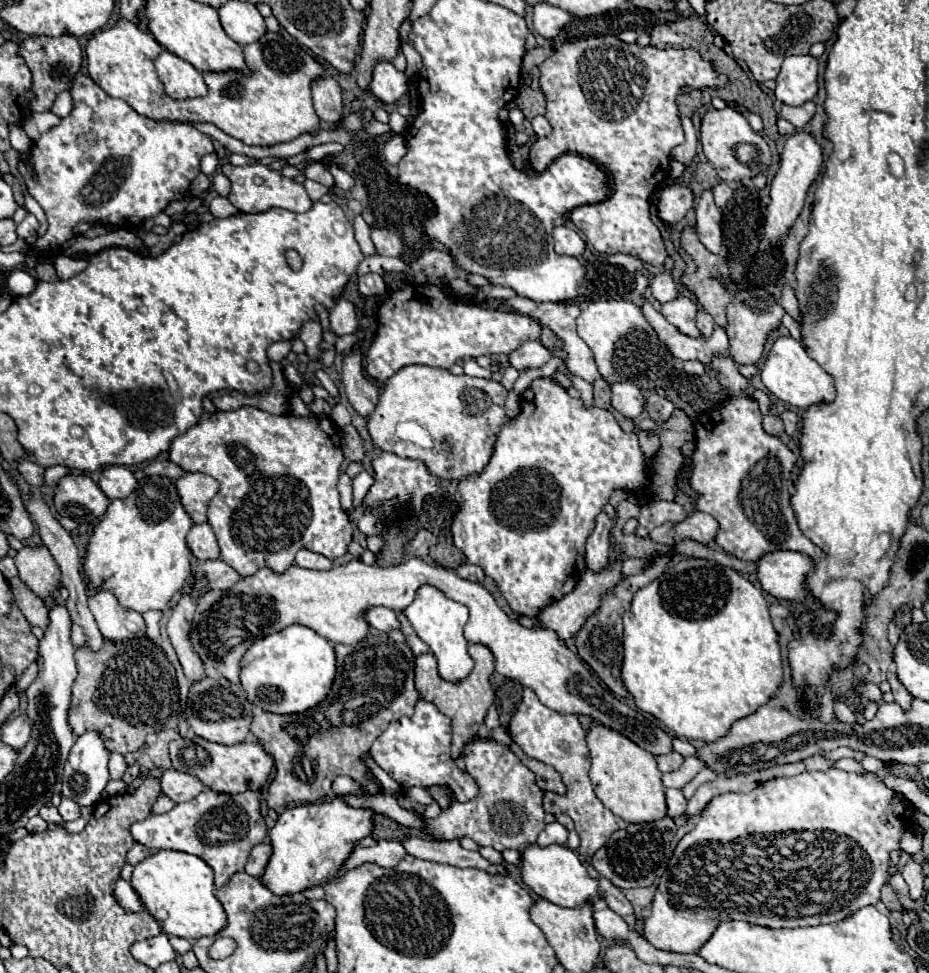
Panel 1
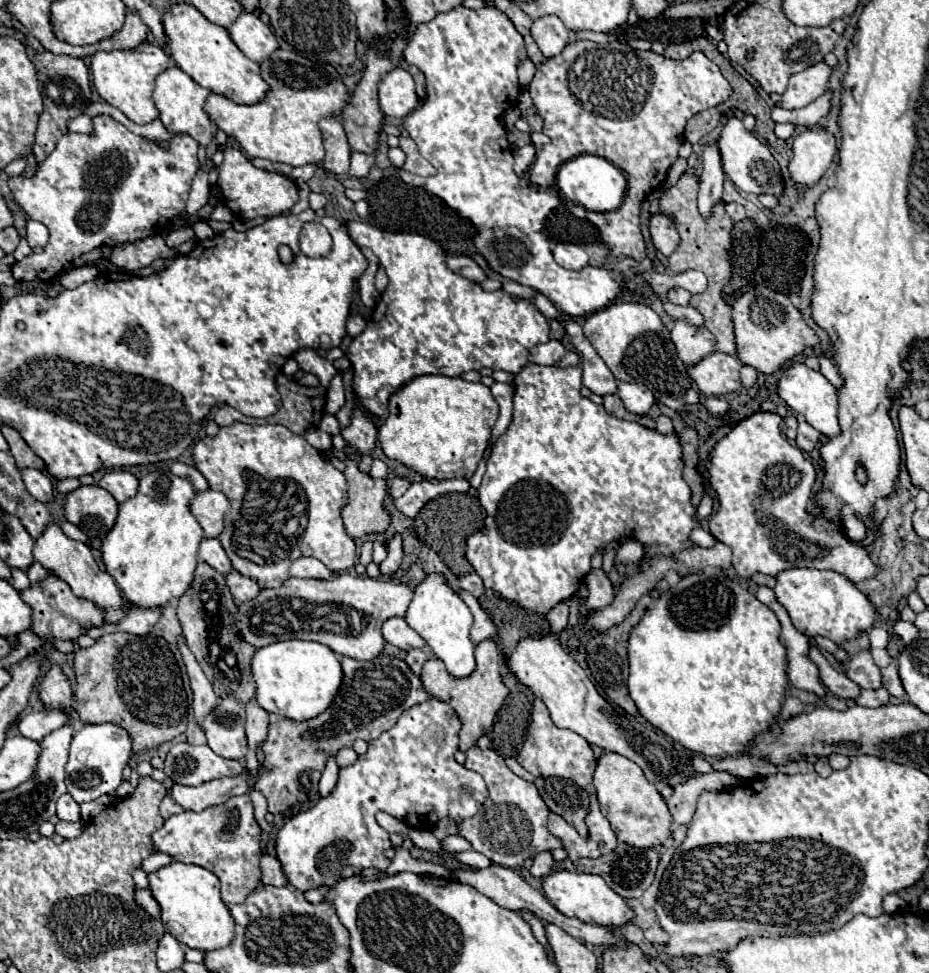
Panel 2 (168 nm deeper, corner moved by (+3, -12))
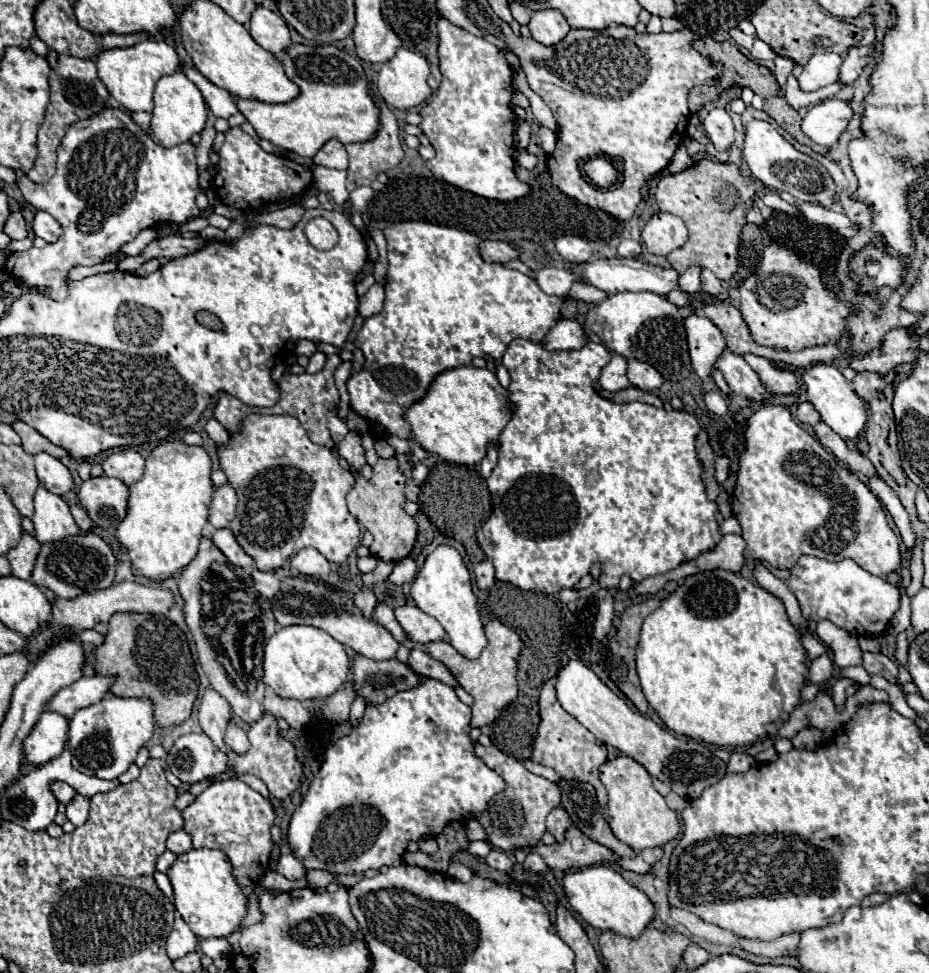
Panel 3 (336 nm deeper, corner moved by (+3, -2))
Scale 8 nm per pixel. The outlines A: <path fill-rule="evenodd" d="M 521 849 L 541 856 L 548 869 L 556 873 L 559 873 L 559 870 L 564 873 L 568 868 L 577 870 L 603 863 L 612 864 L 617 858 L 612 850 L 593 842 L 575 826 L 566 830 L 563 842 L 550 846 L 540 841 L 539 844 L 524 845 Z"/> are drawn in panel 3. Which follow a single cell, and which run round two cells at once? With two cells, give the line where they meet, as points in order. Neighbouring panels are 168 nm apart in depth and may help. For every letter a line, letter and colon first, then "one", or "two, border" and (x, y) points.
A: one

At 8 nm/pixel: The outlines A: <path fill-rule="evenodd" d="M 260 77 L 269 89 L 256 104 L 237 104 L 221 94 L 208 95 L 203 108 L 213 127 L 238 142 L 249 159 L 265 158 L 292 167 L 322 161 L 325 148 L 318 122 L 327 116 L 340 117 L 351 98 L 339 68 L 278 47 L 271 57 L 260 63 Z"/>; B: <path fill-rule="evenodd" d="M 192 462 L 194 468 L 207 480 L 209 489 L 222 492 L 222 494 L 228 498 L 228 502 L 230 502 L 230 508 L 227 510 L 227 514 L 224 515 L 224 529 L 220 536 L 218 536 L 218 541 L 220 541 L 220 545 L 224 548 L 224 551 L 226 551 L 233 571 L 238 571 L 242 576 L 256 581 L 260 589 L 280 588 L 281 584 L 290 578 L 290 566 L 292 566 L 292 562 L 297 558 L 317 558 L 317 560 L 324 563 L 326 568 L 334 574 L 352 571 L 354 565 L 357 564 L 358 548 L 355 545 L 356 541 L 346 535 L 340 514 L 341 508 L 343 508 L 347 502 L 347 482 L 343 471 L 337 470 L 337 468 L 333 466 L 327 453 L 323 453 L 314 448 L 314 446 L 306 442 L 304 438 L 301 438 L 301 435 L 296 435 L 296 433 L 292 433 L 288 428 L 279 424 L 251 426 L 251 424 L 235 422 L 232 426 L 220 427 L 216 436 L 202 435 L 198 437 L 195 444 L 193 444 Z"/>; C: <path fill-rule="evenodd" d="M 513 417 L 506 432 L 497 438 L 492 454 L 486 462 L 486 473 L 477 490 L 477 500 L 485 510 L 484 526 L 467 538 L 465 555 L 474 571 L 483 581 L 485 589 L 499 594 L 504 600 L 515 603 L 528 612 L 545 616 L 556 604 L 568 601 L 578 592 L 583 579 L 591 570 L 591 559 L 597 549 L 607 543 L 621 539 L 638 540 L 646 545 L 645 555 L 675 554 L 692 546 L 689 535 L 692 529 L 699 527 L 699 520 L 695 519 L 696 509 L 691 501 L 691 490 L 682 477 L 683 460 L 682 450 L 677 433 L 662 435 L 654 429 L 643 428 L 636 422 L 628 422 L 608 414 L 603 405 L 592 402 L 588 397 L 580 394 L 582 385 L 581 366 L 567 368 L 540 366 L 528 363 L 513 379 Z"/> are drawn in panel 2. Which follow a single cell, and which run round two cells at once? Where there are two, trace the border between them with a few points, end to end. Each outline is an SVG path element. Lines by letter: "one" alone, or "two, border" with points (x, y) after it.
A: one
B: one
C: one

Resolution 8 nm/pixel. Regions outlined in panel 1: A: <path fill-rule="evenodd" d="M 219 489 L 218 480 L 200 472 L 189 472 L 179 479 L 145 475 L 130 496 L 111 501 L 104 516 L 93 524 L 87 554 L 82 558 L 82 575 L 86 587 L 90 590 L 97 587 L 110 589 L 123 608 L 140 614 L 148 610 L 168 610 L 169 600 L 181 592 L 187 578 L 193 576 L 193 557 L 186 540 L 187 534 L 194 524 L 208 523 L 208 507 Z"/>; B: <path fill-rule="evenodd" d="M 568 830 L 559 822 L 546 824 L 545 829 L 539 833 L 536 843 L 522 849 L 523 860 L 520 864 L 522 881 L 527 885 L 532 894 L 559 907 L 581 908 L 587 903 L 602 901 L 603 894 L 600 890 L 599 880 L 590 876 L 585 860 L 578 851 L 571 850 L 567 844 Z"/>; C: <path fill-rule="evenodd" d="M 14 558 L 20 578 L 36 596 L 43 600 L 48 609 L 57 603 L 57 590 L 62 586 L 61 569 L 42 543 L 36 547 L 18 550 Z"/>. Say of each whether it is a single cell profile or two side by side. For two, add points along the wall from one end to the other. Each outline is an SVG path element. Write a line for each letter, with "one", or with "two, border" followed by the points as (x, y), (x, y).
A: two, border (175, 479), (174, 483), (180, 502), (194, 523)
B: two, border (536, 842), (540, 847), (552, 843), (564, 845)
C: one

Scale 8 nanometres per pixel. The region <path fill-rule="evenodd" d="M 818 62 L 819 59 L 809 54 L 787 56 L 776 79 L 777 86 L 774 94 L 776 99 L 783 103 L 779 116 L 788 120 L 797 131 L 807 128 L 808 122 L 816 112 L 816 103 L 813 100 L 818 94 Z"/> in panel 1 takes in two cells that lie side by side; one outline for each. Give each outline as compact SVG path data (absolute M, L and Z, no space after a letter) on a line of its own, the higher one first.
M809 54L787 56L776 79L776 99L795 107L813 101L818 94L818 62Z
M807 101L802 106L789 106L783 104L779 116L782 116L785 120L788 120L797 131L807 128L808 122L813 118L815 114L816 103L814 101Z

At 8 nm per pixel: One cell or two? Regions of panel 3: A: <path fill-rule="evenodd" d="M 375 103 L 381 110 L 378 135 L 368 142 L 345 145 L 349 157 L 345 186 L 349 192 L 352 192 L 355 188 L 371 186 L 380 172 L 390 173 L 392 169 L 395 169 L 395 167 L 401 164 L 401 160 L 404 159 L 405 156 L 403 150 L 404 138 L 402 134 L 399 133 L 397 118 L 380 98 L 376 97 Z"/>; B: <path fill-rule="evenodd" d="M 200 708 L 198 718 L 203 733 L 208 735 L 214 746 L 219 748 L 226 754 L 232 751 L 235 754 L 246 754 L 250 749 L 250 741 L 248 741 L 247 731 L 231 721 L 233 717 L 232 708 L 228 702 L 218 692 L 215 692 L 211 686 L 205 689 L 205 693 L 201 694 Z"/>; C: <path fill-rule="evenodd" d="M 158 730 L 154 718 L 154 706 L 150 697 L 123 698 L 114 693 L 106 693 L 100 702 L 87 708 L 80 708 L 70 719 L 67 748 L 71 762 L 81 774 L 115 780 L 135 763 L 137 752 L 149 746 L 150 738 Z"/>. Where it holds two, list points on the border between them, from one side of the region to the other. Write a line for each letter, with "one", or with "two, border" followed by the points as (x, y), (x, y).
A: one
B: two, border (230, 720), (227, 723), (223, 738), (229, 750)
C: one

